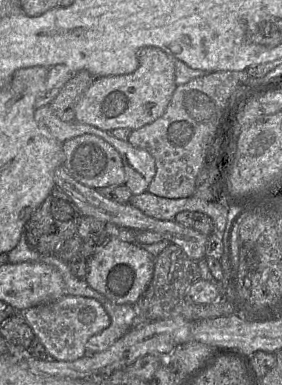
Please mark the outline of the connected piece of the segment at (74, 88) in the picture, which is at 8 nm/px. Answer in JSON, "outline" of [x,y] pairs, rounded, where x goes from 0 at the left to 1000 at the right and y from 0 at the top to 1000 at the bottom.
{"outline":[[[305,182],[270,187],[174,270],[195,299],[227,317],[262,314],[270,270],[344,203],[355,200],[333,200]]]}

